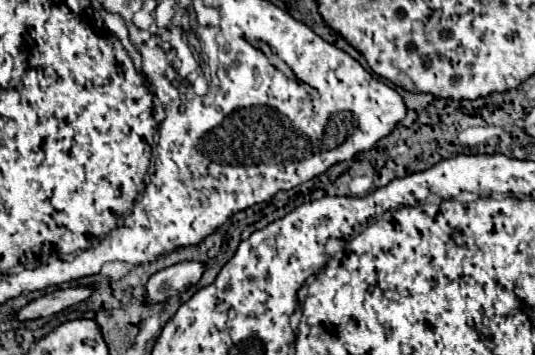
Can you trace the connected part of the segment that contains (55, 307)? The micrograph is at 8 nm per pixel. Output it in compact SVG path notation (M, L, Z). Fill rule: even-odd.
M75 286L75 288L59 288L51 294L43 294L37 300L29 302L21 312L19 312L19 320L33 320L39 316L51 316L57 314L77 302L87 300L93 294L93 286Z

